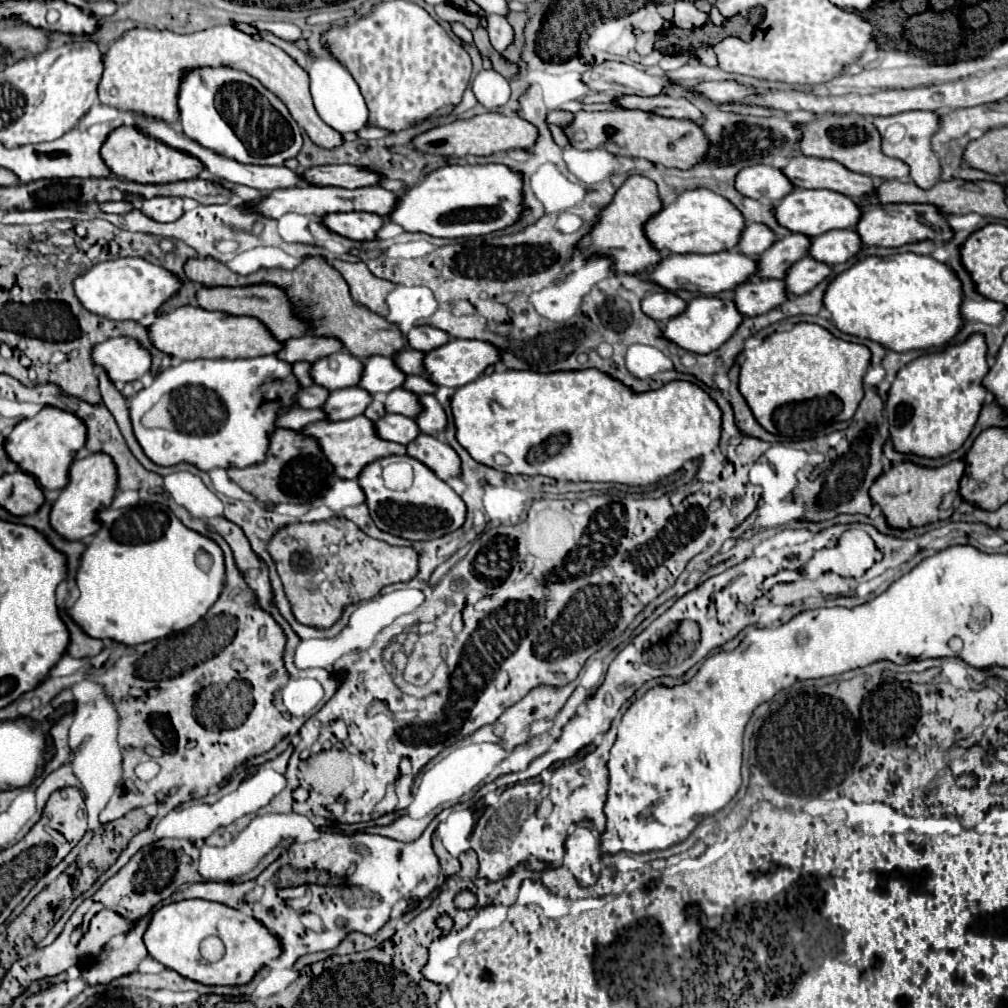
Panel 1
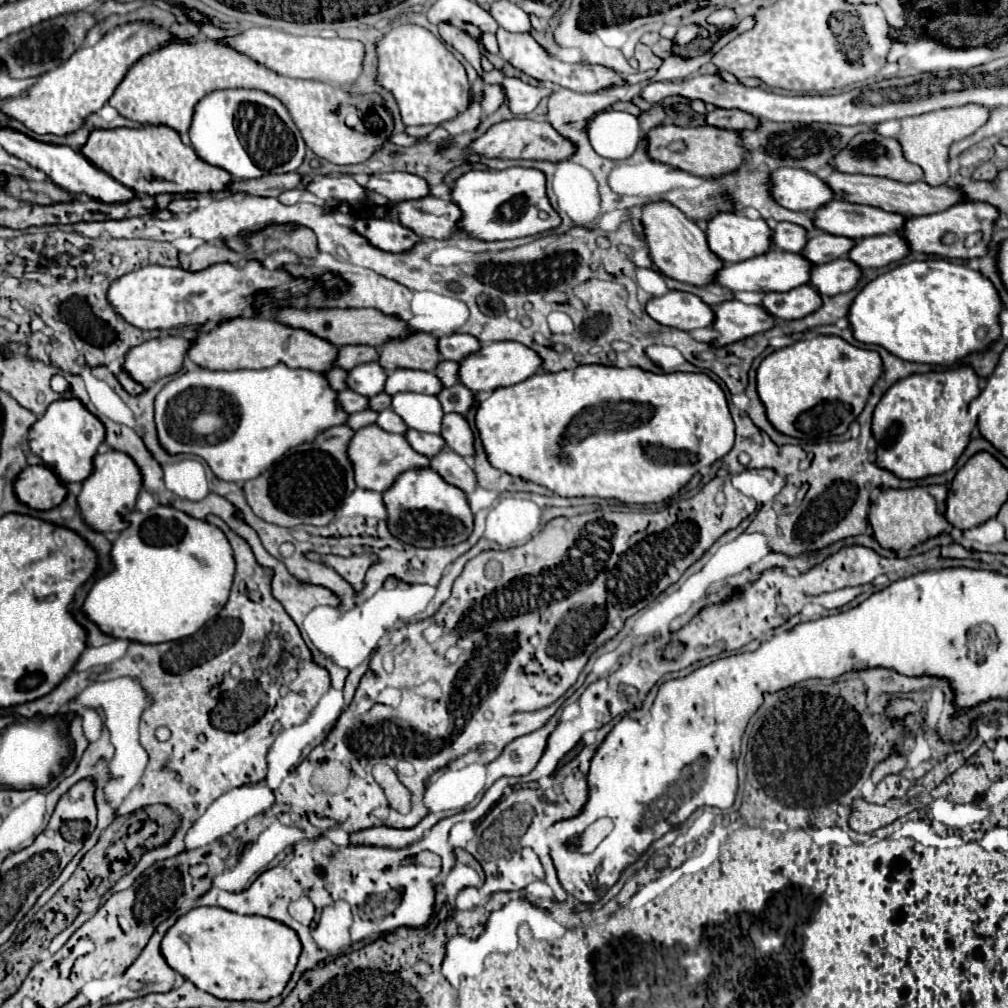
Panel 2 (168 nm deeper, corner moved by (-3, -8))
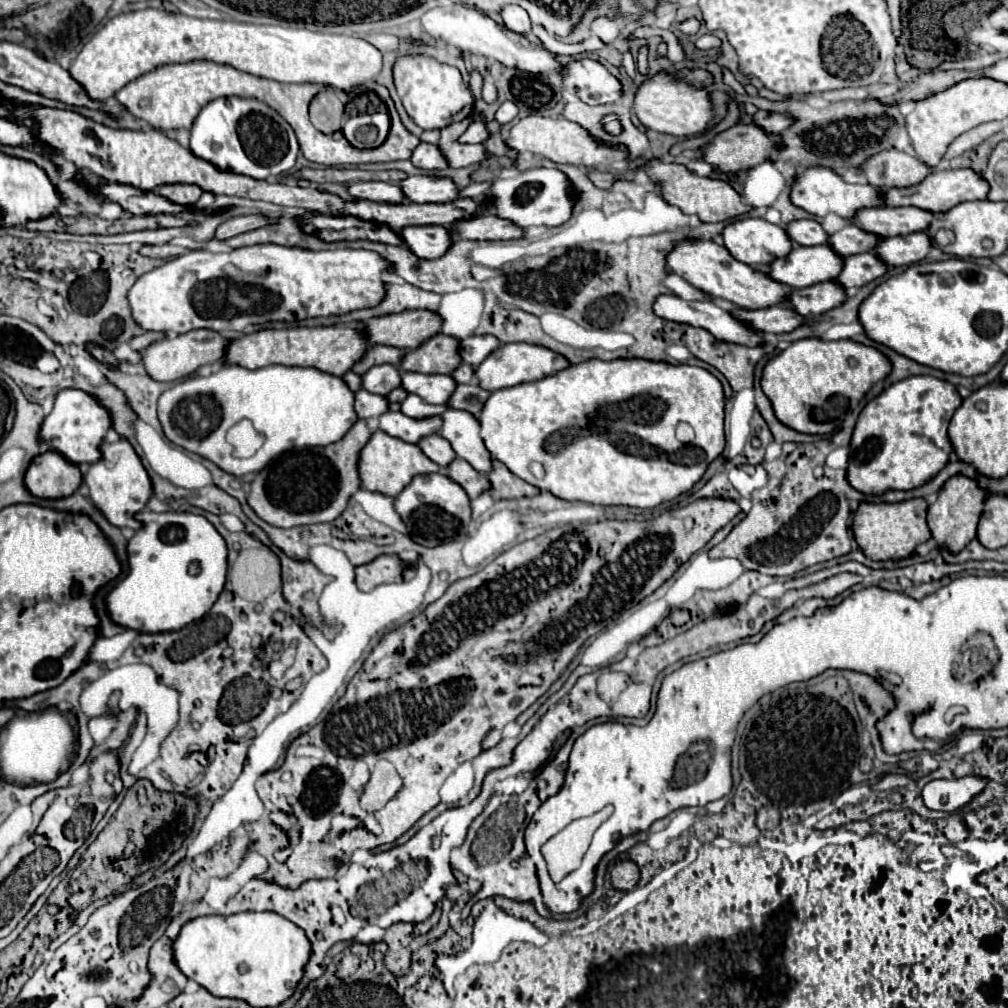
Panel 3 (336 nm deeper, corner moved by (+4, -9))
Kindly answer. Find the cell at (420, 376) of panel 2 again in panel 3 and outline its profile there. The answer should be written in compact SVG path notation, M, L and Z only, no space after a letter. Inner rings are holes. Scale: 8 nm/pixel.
M405 372L401 378L401 388L409 394L417 394L429 404L445 404L451 392L455 390L455 380L451 376L437 376L437 374L419 374L419 372Z

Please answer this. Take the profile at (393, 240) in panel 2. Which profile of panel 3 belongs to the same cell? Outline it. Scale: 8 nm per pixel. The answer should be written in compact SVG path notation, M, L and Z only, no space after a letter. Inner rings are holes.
M407 226L397 236L417 258L439 258L451 246L451 234L443 226Z

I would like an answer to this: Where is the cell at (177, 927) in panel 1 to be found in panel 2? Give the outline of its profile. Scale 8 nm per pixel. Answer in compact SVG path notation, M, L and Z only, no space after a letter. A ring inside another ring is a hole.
M196 907L182 915L162 941L168 965L198 989L218 999L268 1001L278 997L290 981L302 943L288 925L260 917L238 915L220 907Z

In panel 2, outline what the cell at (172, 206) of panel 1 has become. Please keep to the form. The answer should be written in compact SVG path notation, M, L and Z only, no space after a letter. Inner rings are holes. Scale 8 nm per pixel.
M174 199L170 201L168 209L174 215L184 215L184 213L192 213L198 207L198 199Z

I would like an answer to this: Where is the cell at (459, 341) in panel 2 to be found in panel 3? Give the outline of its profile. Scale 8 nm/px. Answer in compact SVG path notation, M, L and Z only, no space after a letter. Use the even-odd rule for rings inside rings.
M489 334L487 336L469 336L469 338L463 338L459 342L459 356L461 356L463 362L467 362L471 366L477 366L499 344L501 342L495 336L489 336Z

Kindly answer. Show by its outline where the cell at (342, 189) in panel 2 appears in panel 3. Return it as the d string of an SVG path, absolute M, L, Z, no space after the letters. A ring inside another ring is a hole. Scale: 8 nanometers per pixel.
M353 182L353 184L345 184L345 188L353 198L361 198L361 200L387 202L387 204L407 202L405 196L401 196L401 188L387 182Z

